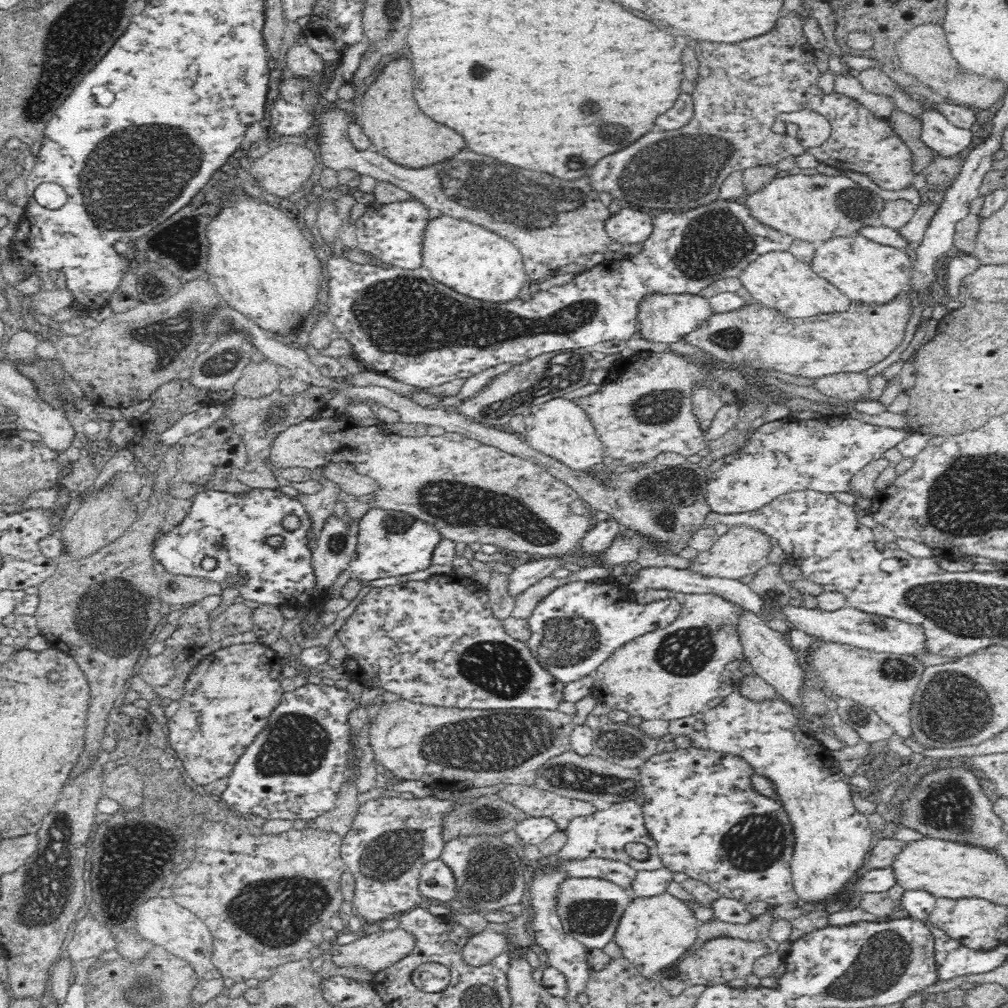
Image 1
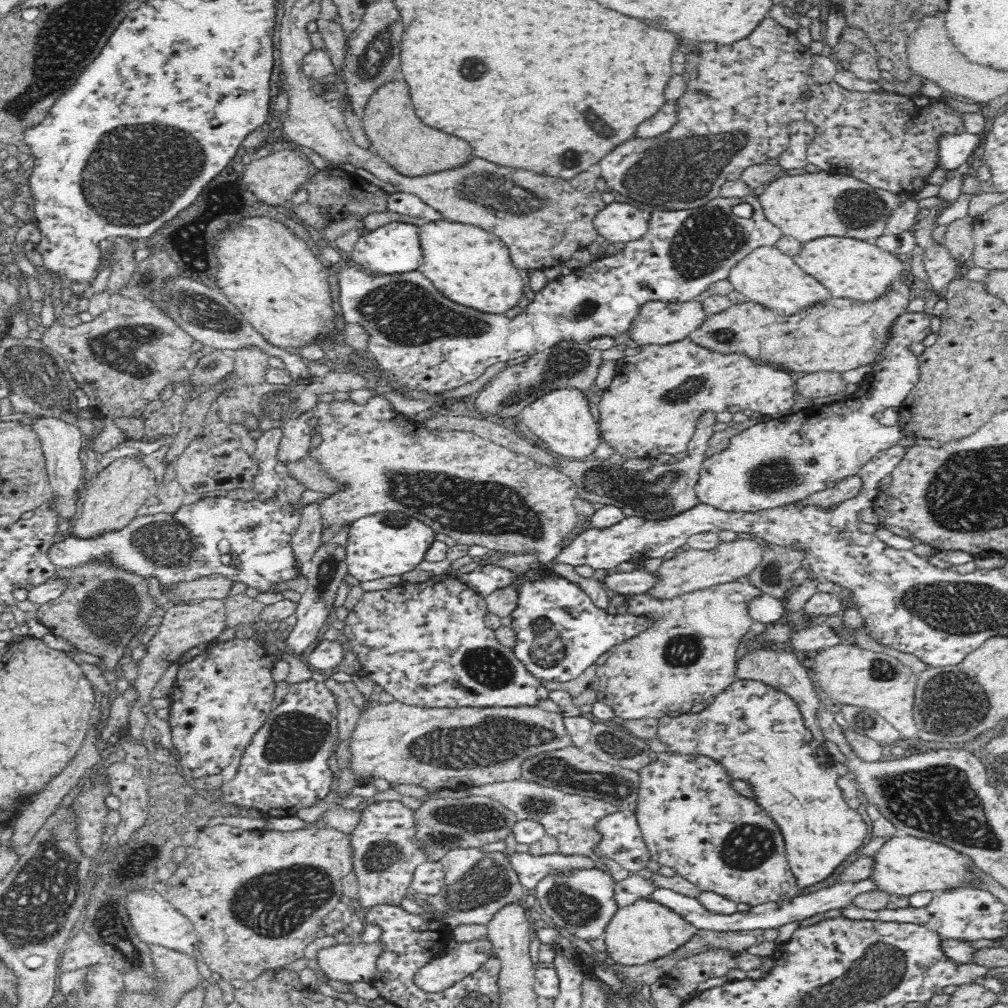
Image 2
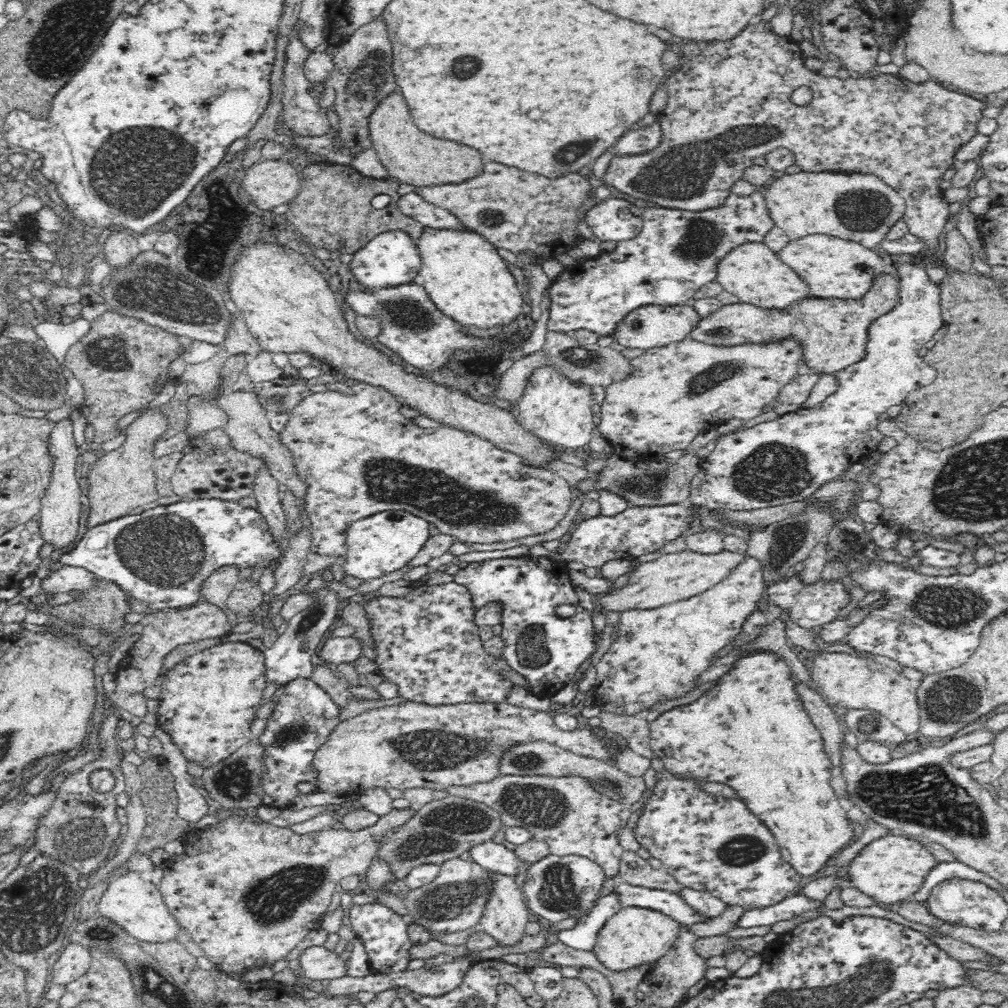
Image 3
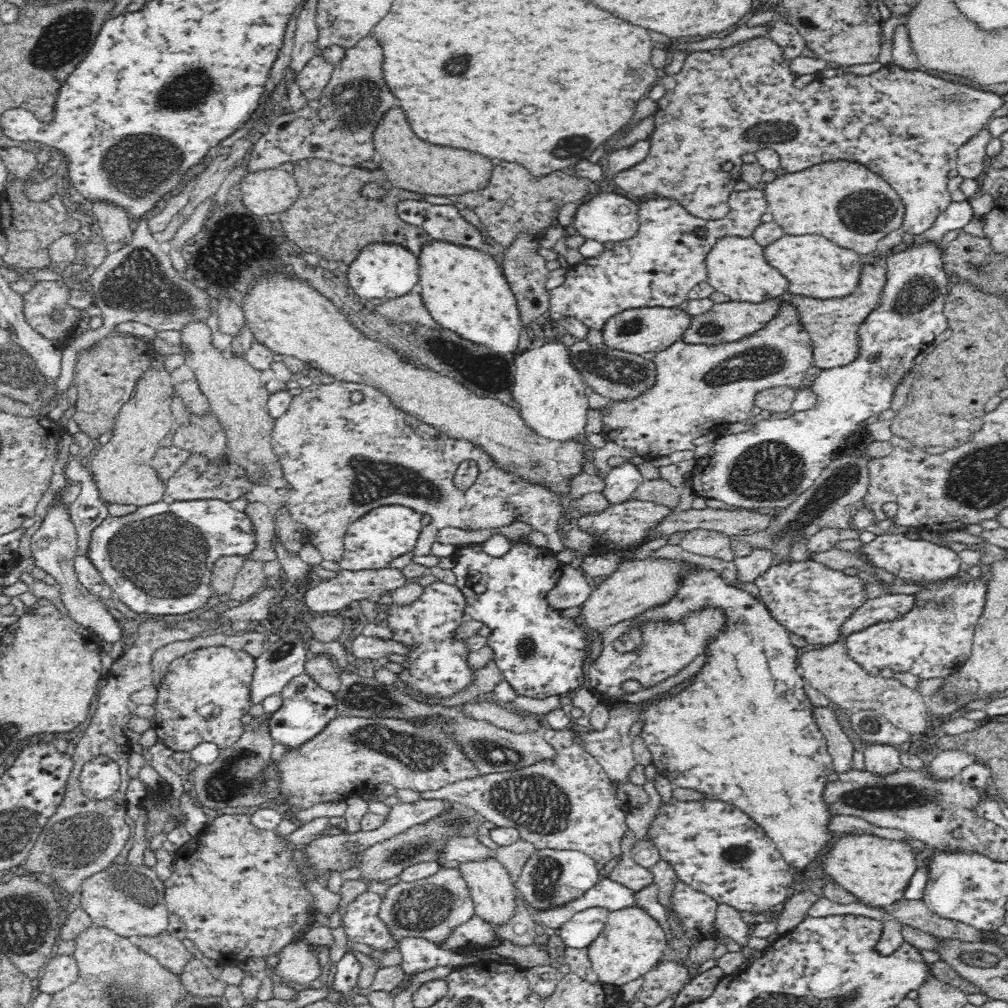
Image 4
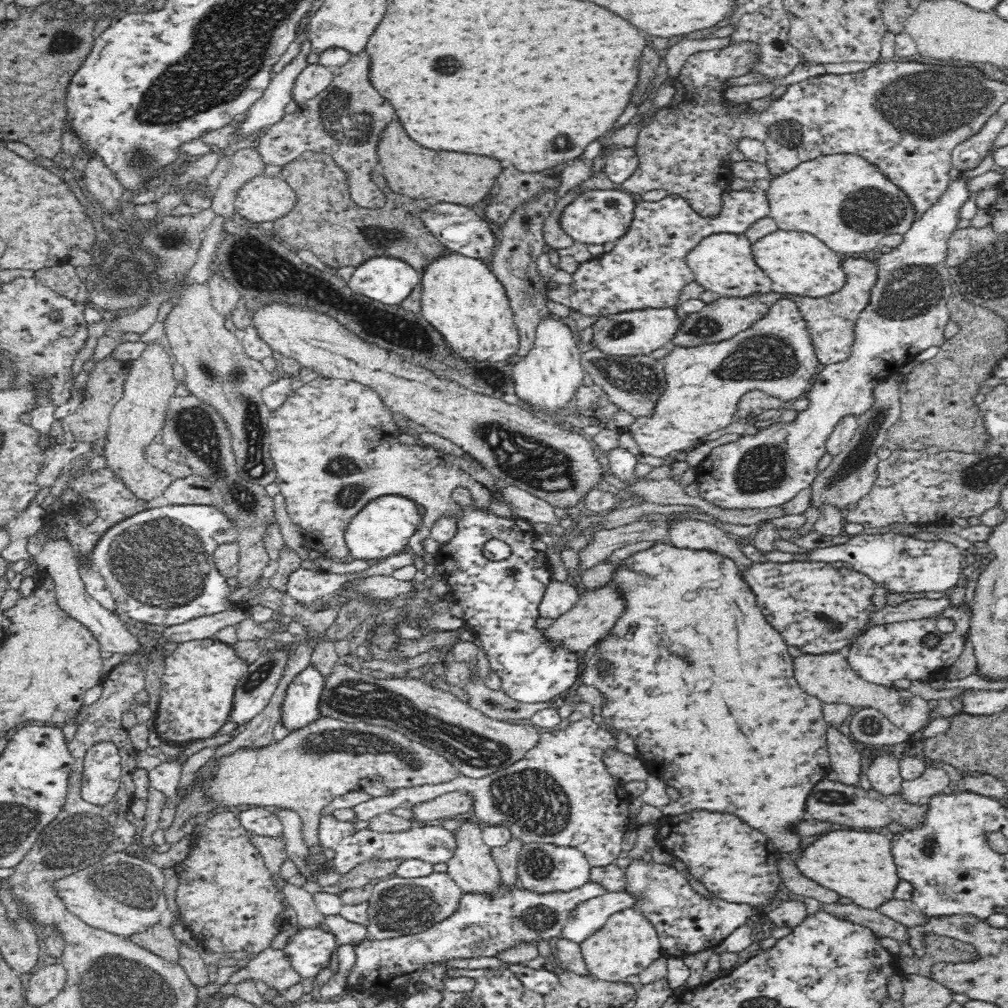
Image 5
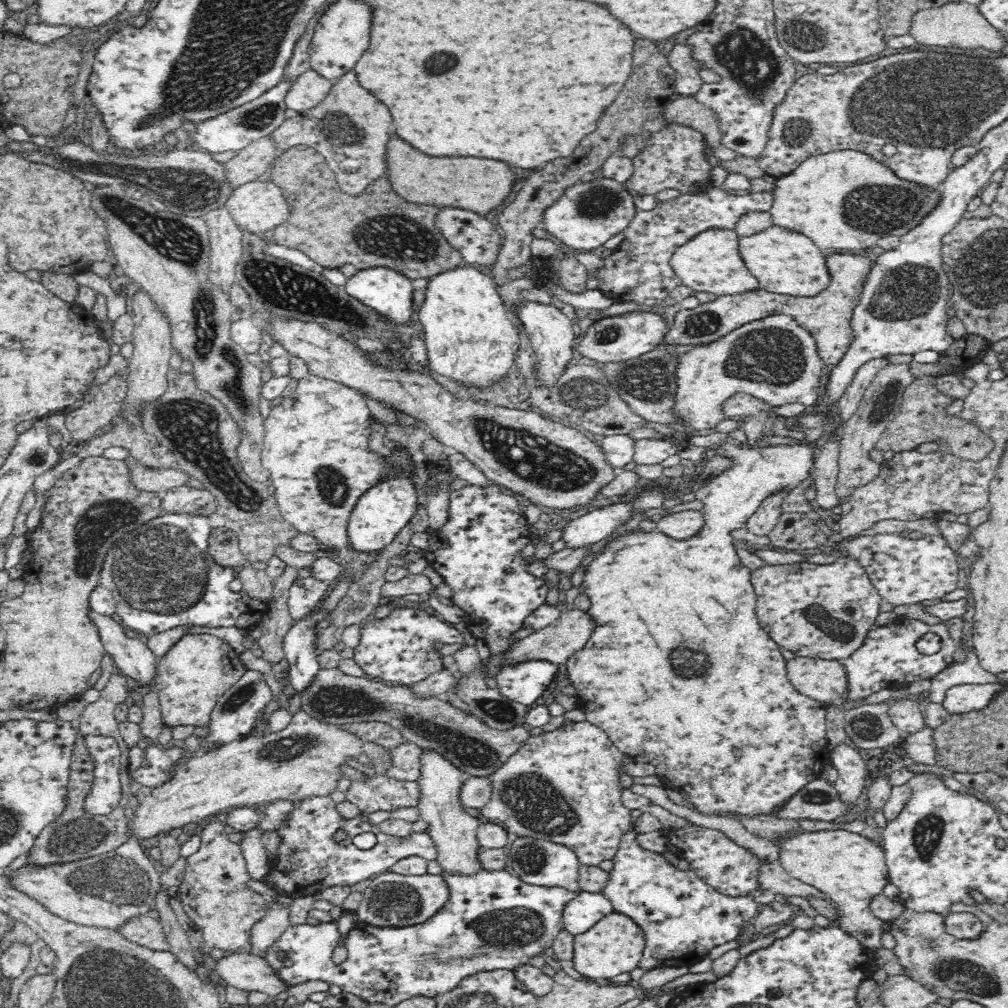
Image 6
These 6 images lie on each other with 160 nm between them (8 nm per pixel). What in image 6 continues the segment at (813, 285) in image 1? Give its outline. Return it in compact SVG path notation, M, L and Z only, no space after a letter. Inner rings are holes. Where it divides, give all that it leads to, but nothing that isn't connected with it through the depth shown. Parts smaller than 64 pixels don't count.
M712 229L702 233L685 246L679 247L672 258L672 268L682 279L682 284L695 292L712 292L716 296L732 296L760 288L758 278L746 268L740 255L741 238L735 230Z

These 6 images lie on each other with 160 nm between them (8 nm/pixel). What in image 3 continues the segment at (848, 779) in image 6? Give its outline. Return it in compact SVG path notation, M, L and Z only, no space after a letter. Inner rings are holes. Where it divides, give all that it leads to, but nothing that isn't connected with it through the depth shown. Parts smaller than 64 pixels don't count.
M795 676L793 684L795 684L795 690L801 698L811 722L822 736L823 747L830 762L834 767L843 767L840 743L844 741L845 730L838 722L834 711L830 709L830 703L821 695L819 690Z

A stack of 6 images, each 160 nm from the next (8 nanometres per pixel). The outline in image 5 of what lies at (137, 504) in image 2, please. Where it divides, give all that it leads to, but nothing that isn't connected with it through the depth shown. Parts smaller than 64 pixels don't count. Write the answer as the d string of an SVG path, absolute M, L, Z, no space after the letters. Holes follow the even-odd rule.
M157 341L149 342L142 356L133 360L125 382L124 397L112 409L103 444L105 468L115 478L119 478L136 498L145 502L162 496L173 481L168 472L152 466L145 457L146 448L159 440L166 422L169 403L175 396L177 381L173 377L172 365L164 346Z

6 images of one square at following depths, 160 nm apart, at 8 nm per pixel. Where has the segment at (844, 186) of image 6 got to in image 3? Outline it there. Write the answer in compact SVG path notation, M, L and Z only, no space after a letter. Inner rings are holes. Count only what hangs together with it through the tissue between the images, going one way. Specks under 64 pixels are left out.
M800 172L786 174L776 179L763 193L765 203L775 226L792 238L802 239L814 234L828 234L862 244L866 248L876 249L885 240L889 228L899 219L905 218L909 205L902 195L893 188L871 175Z

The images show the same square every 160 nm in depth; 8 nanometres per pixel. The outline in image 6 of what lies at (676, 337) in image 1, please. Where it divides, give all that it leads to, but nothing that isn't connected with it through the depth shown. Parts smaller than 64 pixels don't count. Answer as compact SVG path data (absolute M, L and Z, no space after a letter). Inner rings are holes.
M634 310L618 316L606 317L590 325L576 349L584 356L584 361L598 363L620 362L651 353L664 343L668 324L660 314L647 310Z

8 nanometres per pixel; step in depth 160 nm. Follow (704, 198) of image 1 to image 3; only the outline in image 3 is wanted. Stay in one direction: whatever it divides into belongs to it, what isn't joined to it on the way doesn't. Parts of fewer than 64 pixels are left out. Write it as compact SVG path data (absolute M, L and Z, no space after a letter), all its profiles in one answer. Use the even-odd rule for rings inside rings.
M755 19L738 36L732 38L732 40L704 43L701 47L700 54L685 58L680 69L668 73L666 80L661 85L666 89L668 94L666 108L657 115L663 131L661 142L651 151L642 151L633 155L614 154L614 158L610 160L608 170L606 170L606 174L601 179L601 182L610 184L614 192L624 192L624 194L630 194L632 198L654 202L658 207L691 211L706 210L710 207L720 206L728 198L728 195L731 193L731 186L738 180L743 179L745 169L754 165L754 158L766 156L772 150L786 148L794 154L794 158L796 158L794 165L800 167L802 172L857 173L871 175L880 179L884 184L887 184L898 194L902 195L902 198L906 199L909 207L904 221L908 225L909 234L916 236L916 238L920 239L920 243L924 245L924 252L938 252L940 250L940 243L942 241L944 242L944 259L940 258L940 256L925 255L920 255L919 258L923 259L931 268L944 270L946 276L951 273L947 270L949 266L958 272L973 271L973 258L971 257L970 245L968 245L964 236L955 226L949 226L947 220L950 212L948 210L948 201L942 195L943 189L940 188L940 184L943 182L942 176L954 164L954 151L958 147L964 146L972 136L978 134L977 123L983 118L983 110L987 108L984 102L970 95L958 94L957 92L946 89L932 79L918 84L898 74L879 74L879 76L872 78L850 78L846 81L840 81L838 77L817 75L806 67L804 60L805 57L802 54L802 48L800 48L798 41L795 41L789 35L779 35L772 29L770 21L764 22L761 19ZM799 86L810 86L812 88L813 100L809 106L796 107L796 104L790 102L790 94Z

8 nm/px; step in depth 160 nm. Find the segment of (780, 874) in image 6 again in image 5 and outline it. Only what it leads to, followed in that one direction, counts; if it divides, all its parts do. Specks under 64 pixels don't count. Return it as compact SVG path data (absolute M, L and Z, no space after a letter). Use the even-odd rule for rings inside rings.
M781 853L778 863L779 868L781 868L780 879L782 879L784 886L793 894L800 895L802 898L812 897L824 904L834 904L844 901L844 898L838 892L806 877L795 865L793 854Z

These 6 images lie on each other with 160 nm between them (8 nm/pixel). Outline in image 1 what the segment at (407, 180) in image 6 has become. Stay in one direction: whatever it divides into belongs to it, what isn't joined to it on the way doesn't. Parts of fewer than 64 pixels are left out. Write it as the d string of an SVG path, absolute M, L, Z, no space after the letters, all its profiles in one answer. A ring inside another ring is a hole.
M406 56L385 62L364 87L359 125L372 143L370 150L409 168L422 168L445 161L464 148L462 136L452 128L434 122L414 100L414 68Z

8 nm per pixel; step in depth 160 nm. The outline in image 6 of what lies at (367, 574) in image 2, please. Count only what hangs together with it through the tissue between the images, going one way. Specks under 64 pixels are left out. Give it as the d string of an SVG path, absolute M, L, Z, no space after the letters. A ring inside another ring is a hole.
M386 480L378 486L370 488L364 496L356 502L354 510L347 524L347 533L350 544L358 552L378 552L384 550L394 538L400 534L402 528L410 524L418 508L416 490L407 480Z

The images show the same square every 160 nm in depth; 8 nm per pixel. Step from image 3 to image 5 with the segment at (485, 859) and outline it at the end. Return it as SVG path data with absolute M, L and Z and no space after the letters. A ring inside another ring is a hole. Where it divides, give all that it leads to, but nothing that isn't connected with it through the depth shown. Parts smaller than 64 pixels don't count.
M322 814L318 830L322 848L329 854L327 861L332 861L341 875L351 872L355 866L370 857L380 857L380 859L406 857L406 859L420 859L438 864L452 860L458 850L456 833L443 828L442 825L414 825L406 830L381 833L368 829L364 824L359 826L353 821L338 822L332 814Z

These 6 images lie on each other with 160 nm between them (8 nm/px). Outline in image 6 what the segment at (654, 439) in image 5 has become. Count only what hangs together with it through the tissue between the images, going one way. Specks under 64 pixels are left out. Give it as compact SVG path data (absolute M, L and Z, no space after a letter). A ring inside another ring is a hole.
M774 314L754 320L710 344L693 347L678 356L675 366L675 419L666 423L666 428L672 428L672 432L662 438L636 440L634 461L638 465L660 464L668 456L688 448L690 438L698 432L713 429L726 420L724 402L736 393L754 395L771 406L784 406L792 402L802 403L806 407L816 404L821 393L823 365L814 336L800 326L798 318L788 314Z

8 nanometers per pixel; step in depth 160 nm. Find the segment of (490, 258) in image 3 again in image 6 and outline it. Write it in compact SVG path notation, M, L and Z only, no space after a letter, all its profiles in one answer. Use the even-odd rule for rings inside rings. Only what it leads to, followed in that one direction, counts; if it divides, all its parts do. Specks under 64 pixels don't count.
M458 265L445 271L440 271L430 278L426 288L426 297L420 310L416 311L424 329L424 340L427 348L429 366L432 370L450 377L458 384L466 386L489 387L498 390L502 382L502 374L507 374L513 365L519 349L519 336L512 320L508 318L506 306L496 290L492 276L482 274L472 265Z

